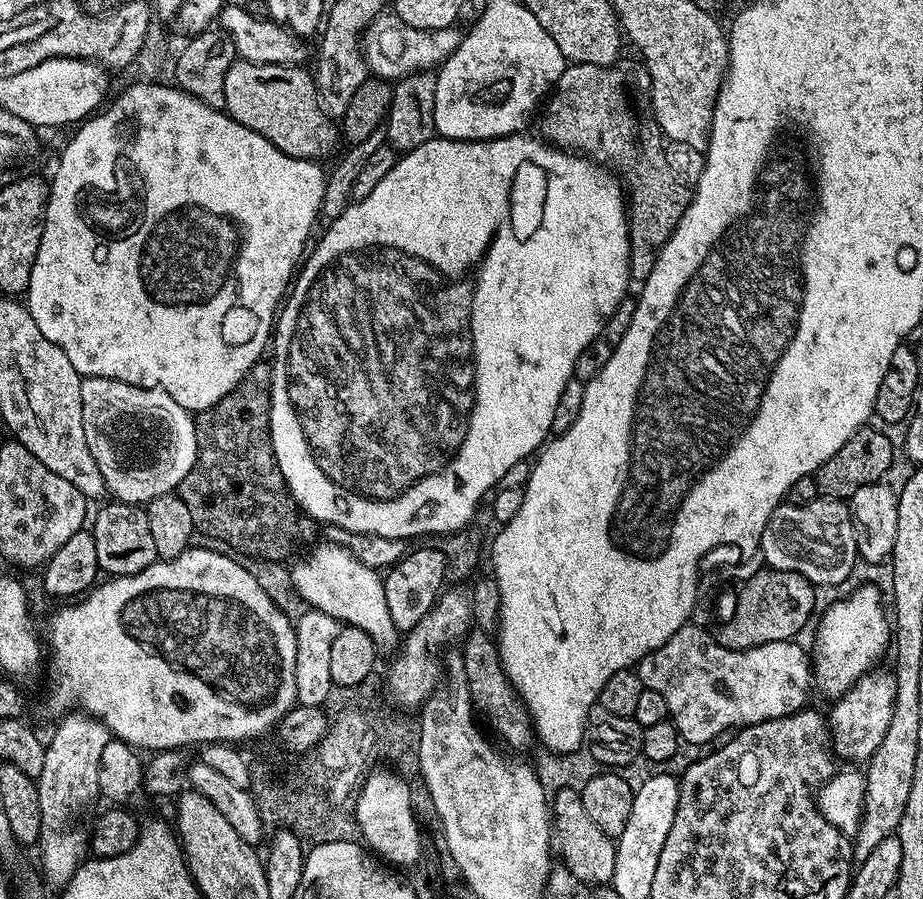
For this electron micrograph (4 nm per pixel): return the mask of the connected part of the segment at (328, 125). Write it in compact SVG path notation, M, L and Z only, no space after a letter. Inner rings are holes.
M238 58L226 70L223 111L242 126L262 134L282 154L299 160L319 161L320 156L328 156L336 148L337 125L321 110L313 73L304 66L255 64Z

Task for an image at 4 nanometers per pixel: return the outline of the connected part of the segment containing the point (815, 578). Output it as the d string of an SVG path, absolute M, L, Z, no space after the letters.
M817 498L806 506L786 502L770 516L758 550L767 567L802 574L813 586L840 584L858 564L857 531L845 501Z

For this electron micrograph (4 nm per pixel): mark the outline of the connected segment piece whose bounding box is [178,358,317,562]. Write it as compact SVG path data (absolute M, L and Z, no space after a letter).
M267 359L259 360L250 371L242 378L242 382L234 390L230 390L230 394L226 394L226 398L222 398L214 406L210 406L205 412L199 413L195 417L196 421L196 465L190 470L190 474L186 474L186 478L182 478L178 494L182 498L182 502L186 502L186 506L190 510L190 518L192 519L193 529L197 533L200 532L208 540L221 540L225 544L225 549L231 550L240 556L256 556L259 560L275 560L277 562L287 561L287 556L291 554L295 548L300 548L303 544L308 543L316 536L317 529L314 527L314 521L309 516L304 515L296 506L295 500L288 492L288 486L285 484L280 467L276 464L276 459L272 456L272 441L270 439L270 386L272 385L272 365Z

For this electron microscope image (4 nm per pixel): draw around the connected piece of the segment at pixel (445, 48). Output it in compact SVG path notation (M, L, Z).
M381 14L368 23L362 37L362 51L364 62L373 77L395 82L404 76L415 72L426 72L435 69L454 54L460 45L461 29L453 26L439 28L431 32L410 26L402 22L402 18L395 14Z

